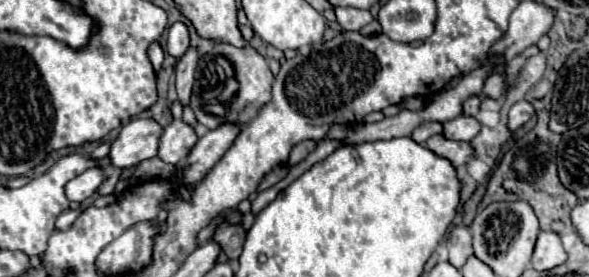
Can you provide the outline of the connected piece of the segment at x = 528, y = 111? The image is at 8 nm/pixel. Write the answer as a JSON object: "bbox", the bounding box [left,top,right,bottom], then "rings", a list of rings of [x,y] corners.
{"bbox":[508,102,534,130],"rings":[[[516,102],[510,110],[508,110],[508,128],[510,130],[518,130],[520,126],[524,126],[534,114],[534,108],[530,102]]]}

